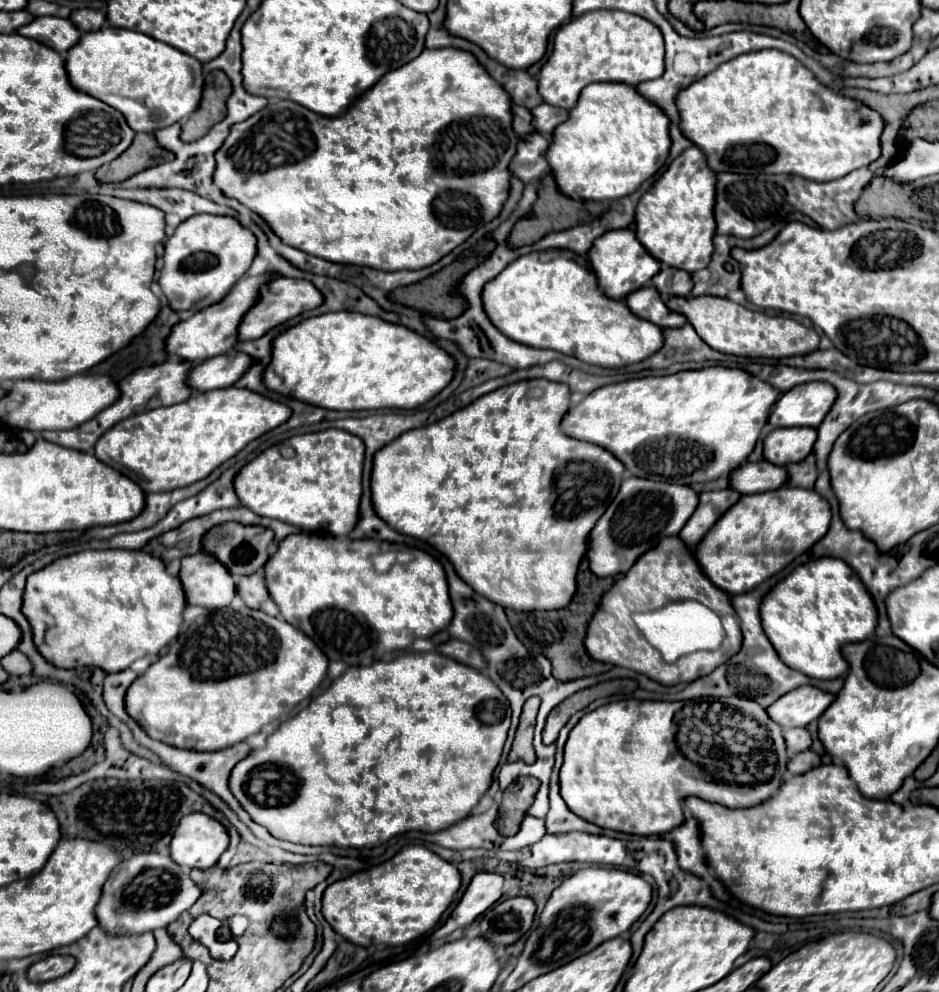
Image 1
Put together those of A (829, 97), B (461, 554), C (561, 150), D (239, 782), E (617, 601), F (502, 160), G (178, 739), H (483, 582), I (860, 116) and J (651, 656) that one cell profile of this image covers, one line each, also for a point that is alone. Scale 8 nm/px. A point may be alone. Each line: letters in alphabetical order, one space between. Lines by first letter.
A I
B H
C
D
E J
F
G

